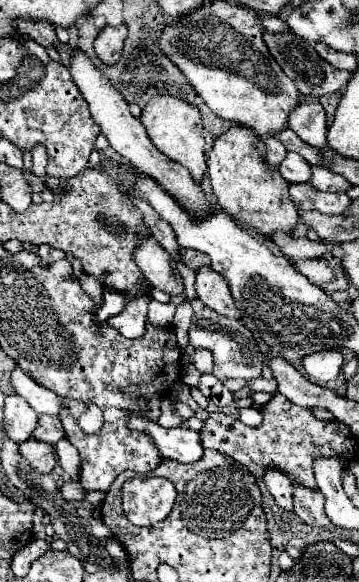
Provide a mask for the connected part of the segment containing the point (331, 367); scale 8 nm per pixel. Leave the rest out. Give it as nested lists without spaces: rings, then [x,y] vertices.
[[[321,351],[303,359],[303,369],[315,383],[329,383],[341,373],[343,353],[339,351]]]

